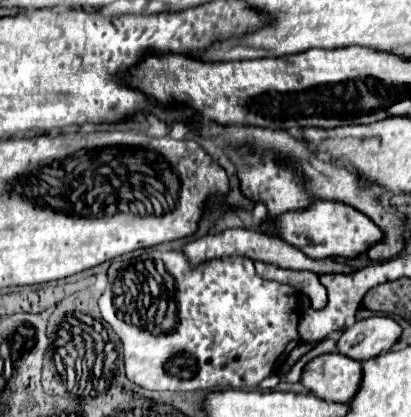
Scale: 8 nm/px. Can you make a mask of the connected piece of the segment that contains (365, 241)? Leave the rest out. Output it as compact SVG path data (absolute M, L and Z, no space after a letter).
M318 200L304 212L286 212L276 218L276 222L264 220L266 228L276 228L280 238L288 244L300 248L304 254L312 258L358 258L360 254L366 254L374 244L384 240L384 232L360 210L344 204L344 202L332 202L332 200Z

